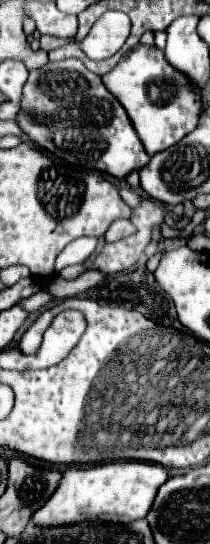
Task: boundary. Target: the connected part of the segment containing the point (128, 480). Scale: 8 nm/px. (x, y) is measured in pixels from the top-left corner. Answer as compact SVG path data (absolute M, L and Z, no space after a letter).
M119 460L119 462L107 462L97 466L69 466L63 472L63 478L55 490L55 494L49 498L45 506L41 506L33 520L39 526L61 526L61 524L75 524L81 520L93 520L93 518L105 518L105 520L119 520L121 524L145 518L153 498L157 494L157 488L169 478L167 470L157 464L149 462L133 462L133 460Z

